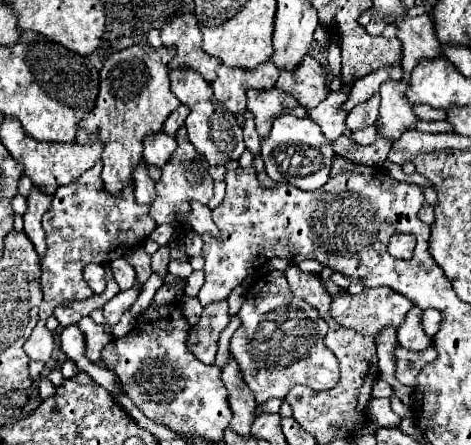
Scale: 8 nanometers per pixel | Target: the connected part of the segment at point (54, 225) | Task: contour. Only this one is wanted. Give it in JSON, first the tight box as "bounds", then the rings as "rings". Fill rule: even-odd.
{"bounds":[24,161,156,361],"rings":[[[102,161],[88,169],[78,181],[58,189],[48,213],[42,217],[48,245],[42,261],[44,299],[40,305],[40,321],[24,343],[24,351],[32,361],[48,361],[54,351],[54,337],[46,329],[46,319],[52,315],[54,307],[70,299],[88,299],[94,295],[94,291],[84,283],[82,269],[88,263],[110,263],[116,253],[122,253],[146,241],[156,227],[154,219],[148,215],[148,207],[134,201],[132,187],[124,191],[124,197],[110,197],[102,187],[100,173]]]}

